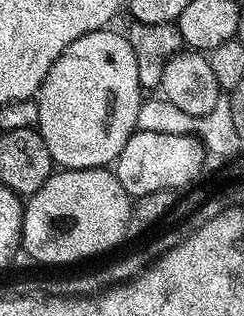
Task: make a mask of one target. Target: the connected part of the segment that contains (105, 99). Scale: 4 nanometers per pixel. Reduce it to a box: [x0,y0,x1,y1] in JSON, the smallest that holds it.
[38,28,144,169]

